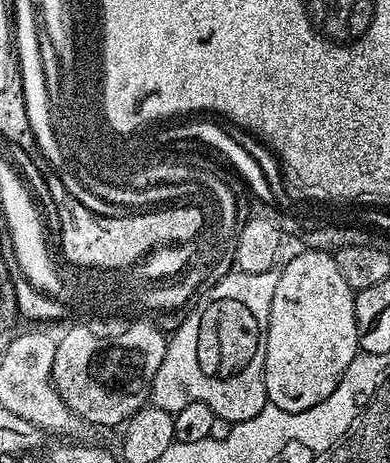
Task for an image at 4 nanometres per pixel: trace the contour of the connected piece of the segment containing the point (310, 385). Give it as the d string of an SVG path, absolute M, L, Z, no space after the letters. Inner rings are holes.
M301 251L280 270L275 295L271 299L271 315L265 348L265 395L268 404L283 411L298 413L307 411L331 391L341 381L347 367L357 358L357 328L353 310L354 290L339 275L336 256L329 251Z

